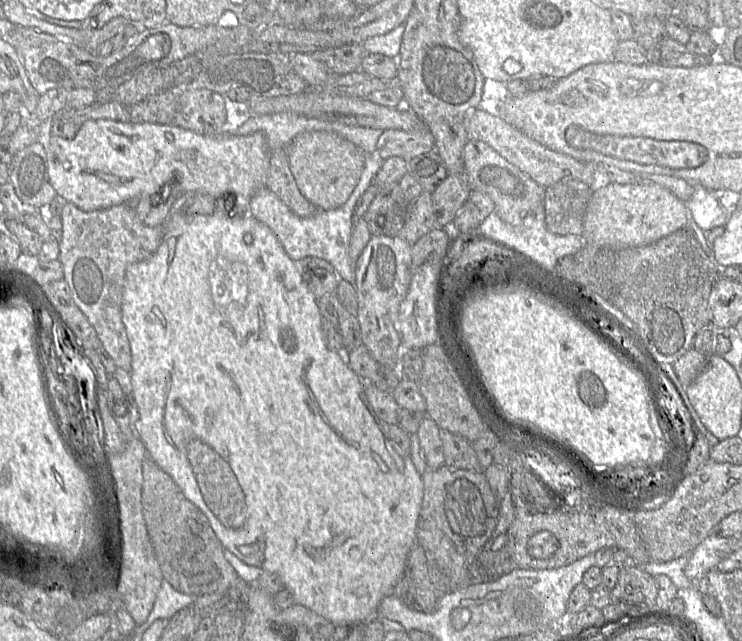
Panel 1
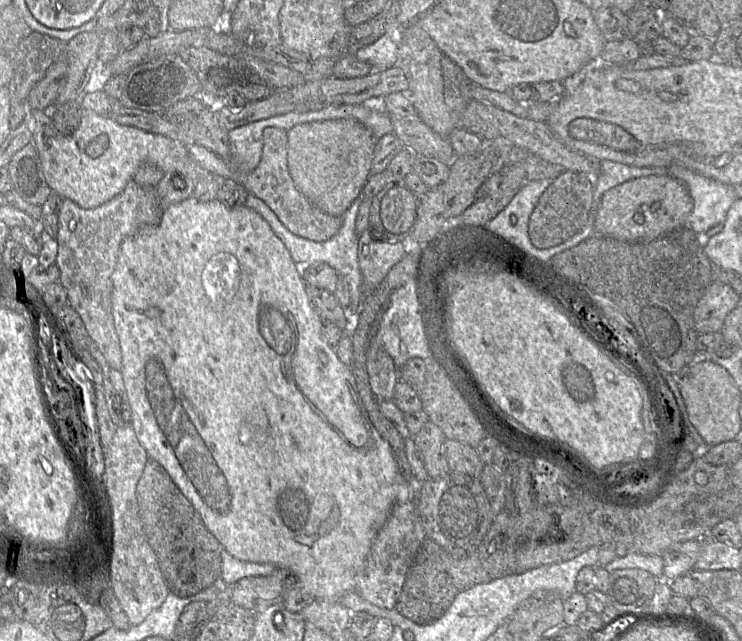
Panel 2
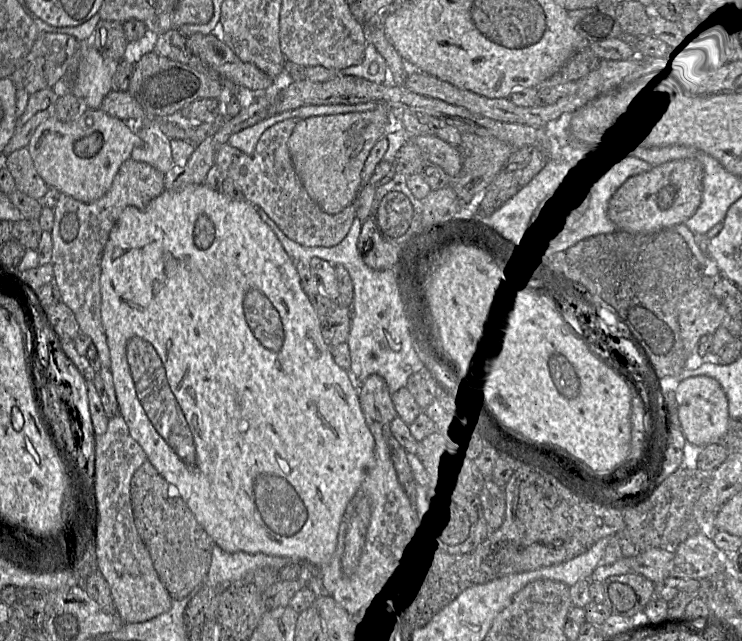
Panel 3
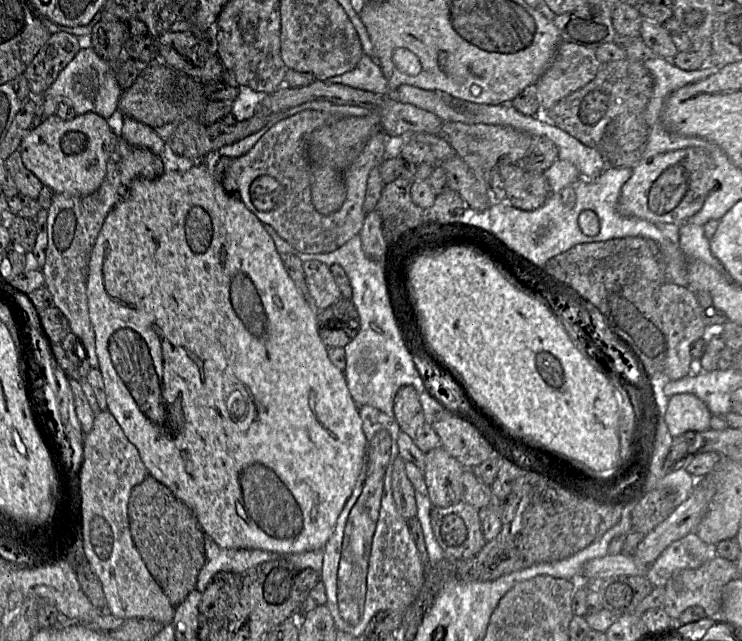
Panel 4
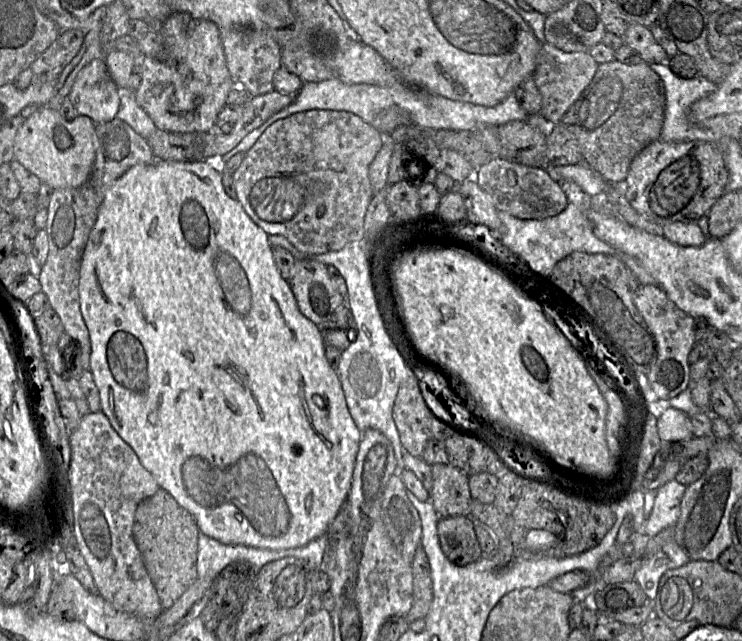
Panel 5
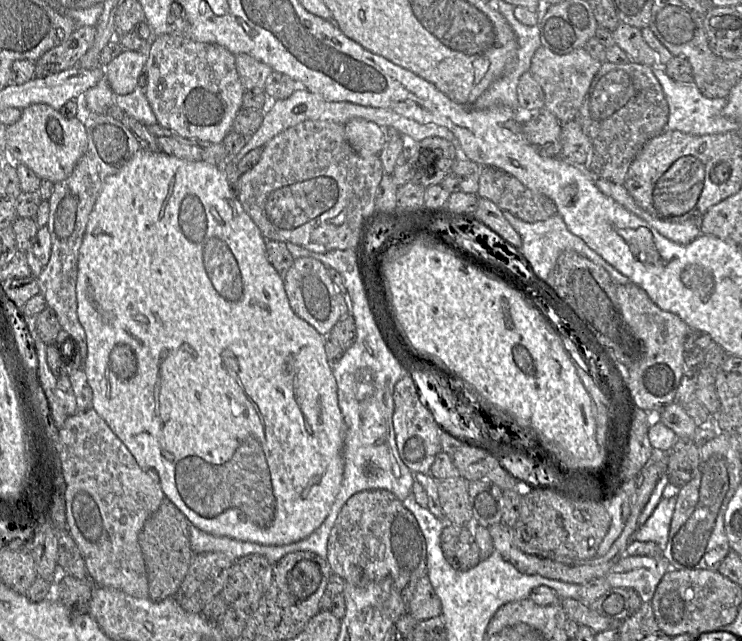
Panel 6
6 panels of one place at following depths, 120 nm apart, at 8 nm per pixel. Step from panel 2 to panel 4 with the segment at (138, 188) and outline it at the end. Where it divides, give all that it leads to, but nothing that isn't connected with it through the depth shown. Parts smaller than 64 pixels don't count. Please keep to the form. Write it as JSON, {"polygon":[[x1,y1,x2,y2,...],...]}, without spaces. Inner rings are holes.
{"polygon":[[119,137,107,161,106,176,100,187,86,196,54,194,48,209,46,261,41,271,45,287,53,297,54,305,67,318,70,331,82,342,91,367,99,368,95,334,89,318,86,284,88,266,97,236,112,208,128,195,130,184,138,178,156,179,164,173,160,156,147,148,130,145]]}

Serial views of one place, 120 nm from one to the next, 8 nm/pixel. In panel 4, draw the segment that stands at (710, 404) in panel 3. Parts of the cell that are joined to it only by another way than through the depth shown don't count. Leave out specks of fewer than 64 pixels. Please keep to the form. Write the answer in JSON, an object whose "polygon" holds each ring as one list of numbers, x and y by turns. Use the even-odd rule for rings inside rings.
{"polygon":[[679,393,671,396,664,416,673,437,688,431,704,431,710,427,711,412,696,395]]}

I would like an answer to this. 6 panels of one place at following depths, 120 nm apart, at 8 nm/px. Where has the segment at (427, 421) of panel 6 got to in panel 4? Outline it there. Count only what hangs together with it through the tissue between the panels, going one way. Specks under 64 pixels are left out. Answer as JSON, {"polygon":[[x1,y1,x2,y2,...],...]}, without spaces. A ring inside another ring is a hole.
{"polygon":[[403,385,394,397,394,417,400,430,413,440,425,423,425,416,419,399,419,385]]}

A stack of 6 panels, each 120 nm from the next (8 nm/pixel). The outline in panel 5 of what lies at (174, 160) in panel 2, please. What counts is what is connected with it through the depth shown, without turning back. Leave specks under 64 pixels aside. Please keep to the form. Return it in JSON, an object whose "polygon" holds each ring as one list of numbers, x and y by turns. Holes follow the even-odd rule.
{"polygon":[[39,107,17,130,13,146,14,159,53,189,79,187,89,179,93,169,97,147,95,128,96,124,87,116,78,115,74,120,67,121,58,110]]}

